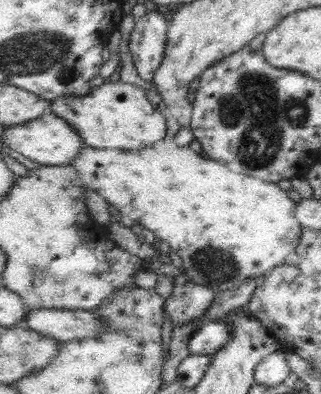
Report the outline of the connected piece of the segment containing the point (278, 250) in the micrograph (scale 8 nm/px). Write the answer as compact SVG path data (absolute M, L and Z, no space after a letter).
M167 137L145 150L85 146L72 164L79 169L88 188L96 191L108 204L117 206L117 210L128 218L153 230L145 230L146 234L157 236L158 241L166 241L181 257L182 267L191 280L213 288L216 293L224 293L253 279L265 278L277 266L284 265L289 254L293 254L300 244L304 226L295 214L297 202L279 184L237 174L211 158L203 158L203 154L177 146L172 138Z

